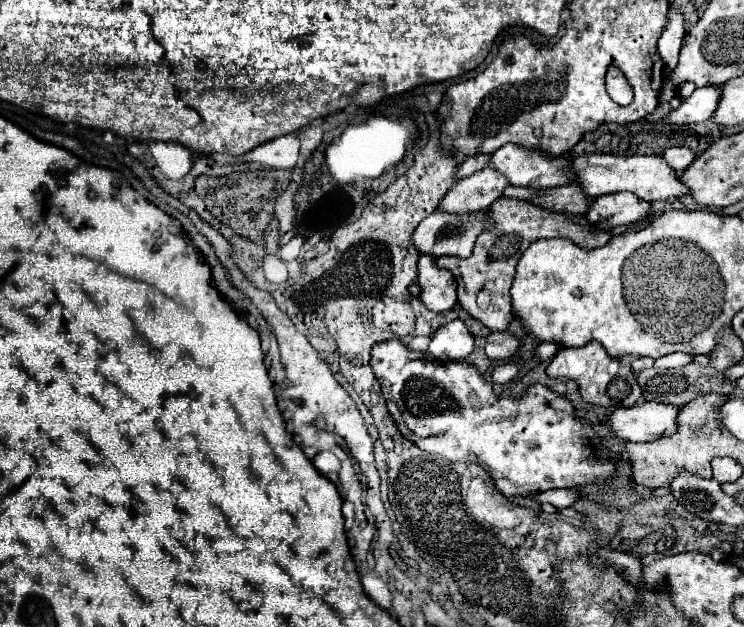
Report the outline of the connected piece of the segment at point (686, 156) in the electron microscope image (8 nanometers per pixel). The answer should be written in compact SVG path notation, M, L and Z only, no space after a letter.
M667 148L663 154L663 160L669 164L669 168L673 168L673 172L681 174L695 158L695 154L689 148Z

